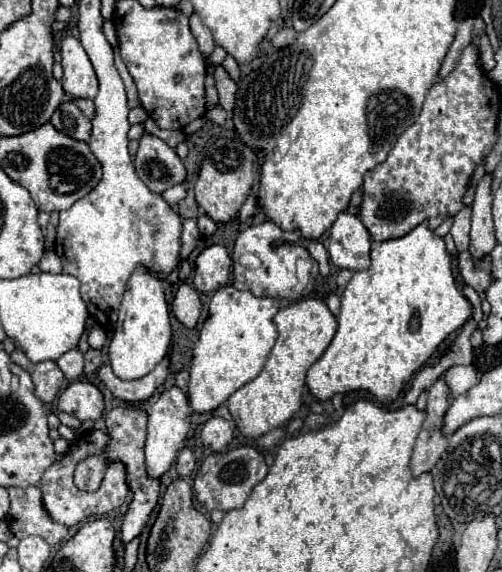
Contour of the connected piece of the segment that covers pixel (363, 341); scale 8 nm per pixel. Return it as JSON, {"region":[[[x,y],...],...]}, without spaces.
{"region":[[[427,221],[417,225],[403,237],[387,239],[371,249],[371,265],[365,271],[353,273],[341,297],[339,327],[309,373],[307,387],[317,399],[331,399],[333,393],[343,393],[347,389],[369,389],[381,403],[395,401],[411,375],[429,359],[439,343],[453,331],[457,331],[471,317],[471,303],[455,287],[451,257],[445,249],[443,237],[435,235]]]}

